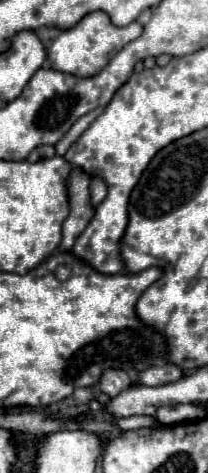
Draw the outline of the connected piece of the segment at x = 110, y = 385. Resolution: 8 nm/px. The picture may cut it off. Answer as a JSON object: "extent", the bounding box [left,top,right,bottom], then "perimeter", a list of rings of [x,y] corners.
{"extent":[99,369,133,397],"perimeter":[[[107,369],[107,373],[103,373],[103,381],[99,383],[101,391],[109,397],[117,397],[121,391],[129,389],[133,385],[133,381],[129,379],[127,371],[121,369]]]}

